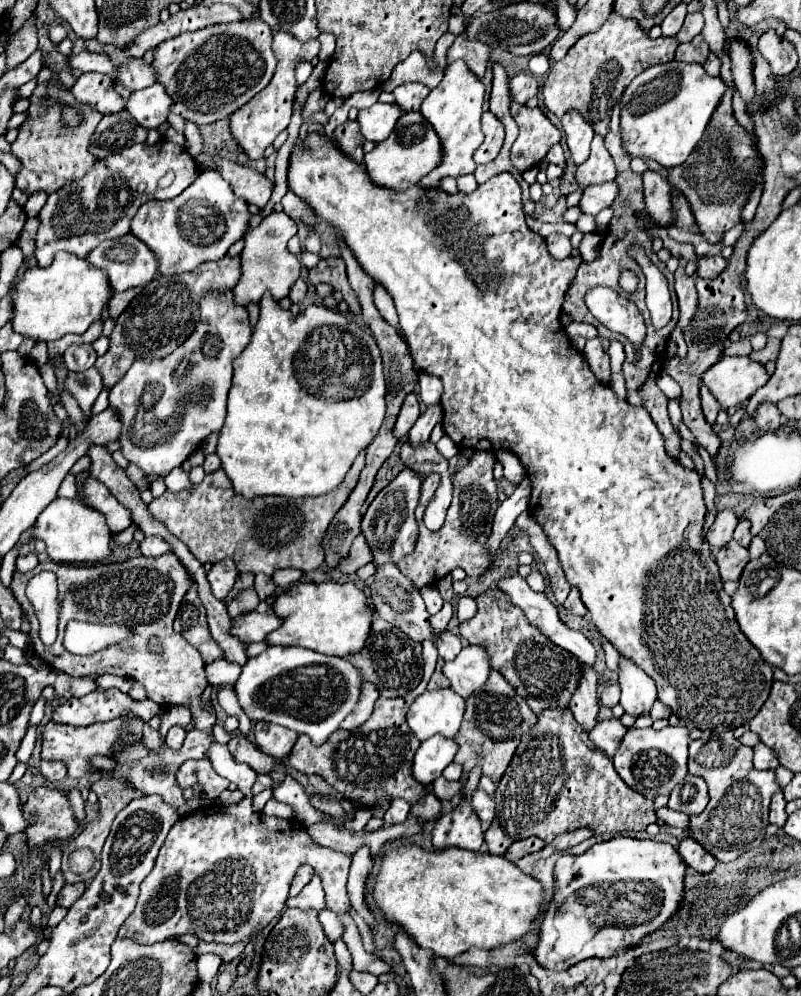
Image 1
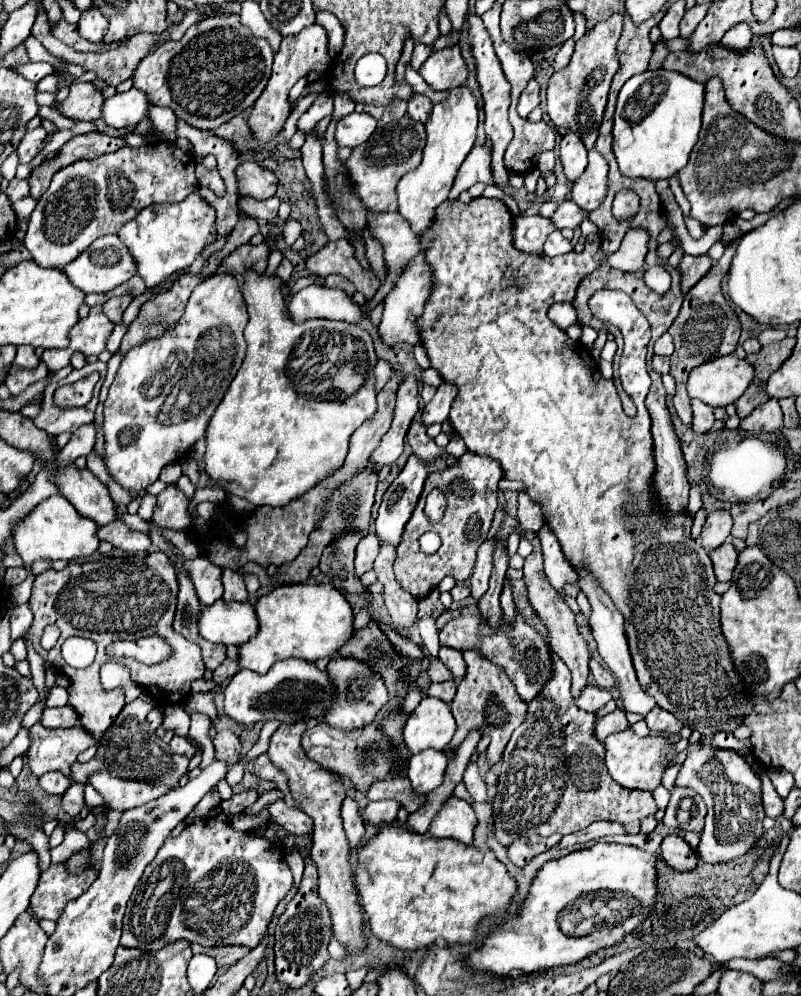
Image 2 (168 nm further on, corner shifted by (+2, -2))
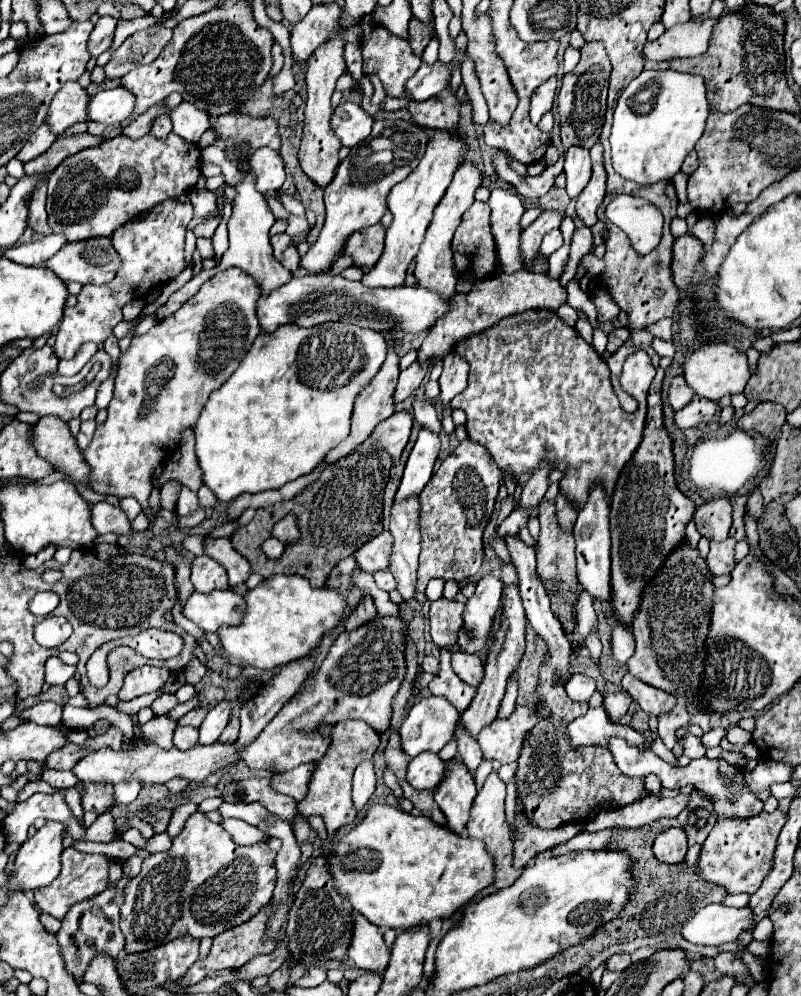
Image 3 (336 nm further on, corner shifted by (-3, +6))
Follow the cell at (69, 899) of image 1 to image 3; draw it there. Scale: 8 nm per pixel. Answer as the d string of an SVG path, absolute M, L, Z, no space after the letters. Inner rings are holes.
M65 848L63 856L61 856L61 862L63 862L61 874L49 886L35 890L37 910L47 912L47 914L55 916L57 920L63 920L73 904L89 900L89 898L101 894L103 890L107 890L107 886L109 886L109 860L111 860L111 856L107 856L107 854L83 854L75 848Z

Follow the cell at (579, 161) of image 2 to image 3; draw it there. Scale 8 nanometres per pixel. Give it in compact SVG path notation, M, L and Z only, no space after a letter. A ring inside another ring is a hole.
M571 146L565 156L565 176L567 176L567 194L569 198L577 198L591 178L591 158L589 150Z

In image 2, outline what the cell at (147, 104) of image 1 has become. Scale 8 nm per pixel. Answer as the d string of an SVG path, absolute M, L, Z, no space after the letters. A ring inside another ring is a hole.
M132 88L128 92L106 98L104 108L102 108L104 112L102 118L112 128L128 128L146 120L148 110L150 110L148 94L138 88Z

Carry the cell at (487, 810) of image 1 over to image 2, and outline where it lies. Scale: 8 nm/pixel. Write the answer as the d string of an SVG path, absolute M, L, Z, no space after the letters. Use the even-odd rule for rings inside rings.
M472 762L468 764L466 768L466 774L464 774L464 784L470 792L470 796L474 798L474 802L488 802L488 794L486 794L486 784L484 784L484 778L480 776L478 772L478 766Z

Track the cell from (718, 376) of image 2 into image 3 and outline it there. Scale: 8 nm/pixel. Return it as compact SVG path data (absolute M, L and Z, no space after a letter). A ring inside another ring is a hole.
M703 344L695 348L683 364L683 378L687 386L693 388L701 398L713 402L719 402L719 398L723 398L725 394L741 394L749 376L747 356L729 344Z

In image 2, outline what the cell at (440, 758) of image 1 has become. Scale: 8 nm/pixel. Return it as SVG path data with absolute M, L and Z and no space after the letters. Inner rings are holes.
M422 750L410 758L408 778L412 782L414 792L428 794L442 784L444 770L448 766L448 758L442 750Z

